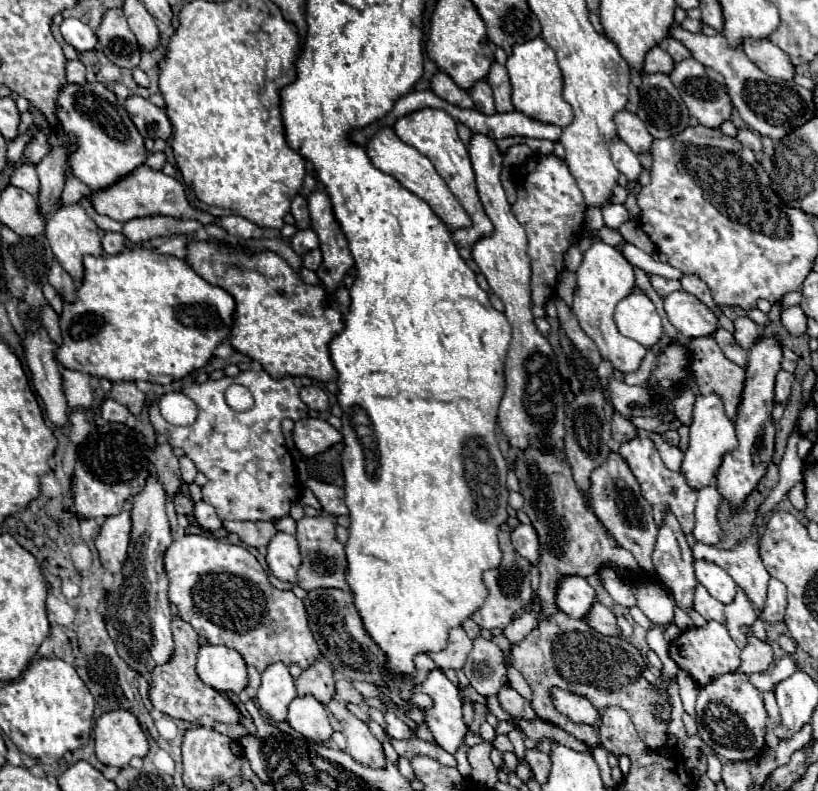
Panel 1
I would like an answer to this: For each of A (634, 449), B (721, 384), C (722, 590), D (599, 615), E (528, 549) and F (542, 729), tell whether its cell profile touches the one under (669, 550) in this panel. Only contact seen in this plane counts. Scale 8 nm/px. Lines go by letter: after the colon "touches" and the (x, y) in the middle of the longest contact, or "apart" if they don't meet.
A: touches (675, 517)
B: apart
C: touches (694, 571)
D: apart
E: apart
F: apart

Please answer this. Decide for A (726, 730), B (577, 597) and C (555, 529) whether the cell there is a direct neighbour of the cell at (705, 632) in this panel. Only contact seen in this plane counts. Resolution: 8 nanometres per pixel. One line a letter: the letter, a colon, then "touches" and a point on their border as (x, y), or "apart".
A: touches (719, 676)
B: apart
C: apart

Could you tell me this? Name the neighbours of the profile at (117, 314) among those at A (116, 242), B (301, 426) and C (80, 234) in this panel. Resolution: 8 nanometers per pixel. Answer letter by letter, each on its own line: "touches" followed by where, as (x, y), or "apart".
A: touches (117, 253)
B: apart
C: touches (83, 264)

